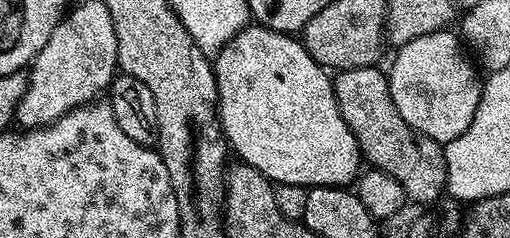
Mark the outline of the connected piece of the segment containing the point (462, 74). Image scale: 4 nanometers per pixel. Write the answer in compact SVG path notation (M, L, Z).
M445 29L410 40L407 45L395 52L397 55L392 63L392 71L387 72L390 93L394 97L394 105L398 105L398 113L418 133L430 137L441 145L454 141L454 137L470 129L470 121L474 121L474 109L478 109L482 86L481 76L476 76L477 68L469 52L465 50L457 36L456 40L451 35L452 33L451 30Z

